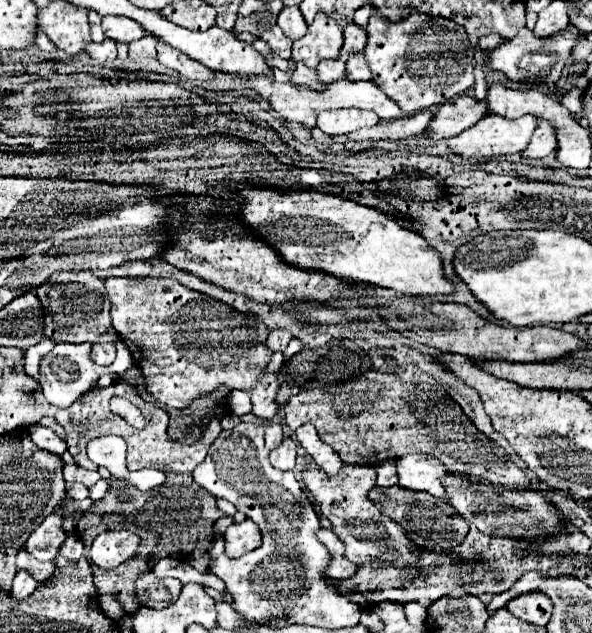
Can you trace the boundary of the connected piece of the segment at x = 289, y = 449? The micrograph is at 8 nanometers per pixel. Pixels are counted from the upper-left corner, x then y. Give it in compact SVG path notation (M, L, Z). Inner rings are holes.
M284 436L284 440L270 452L270 464L280 470L294 470L296 466L296 442L290 436Z

